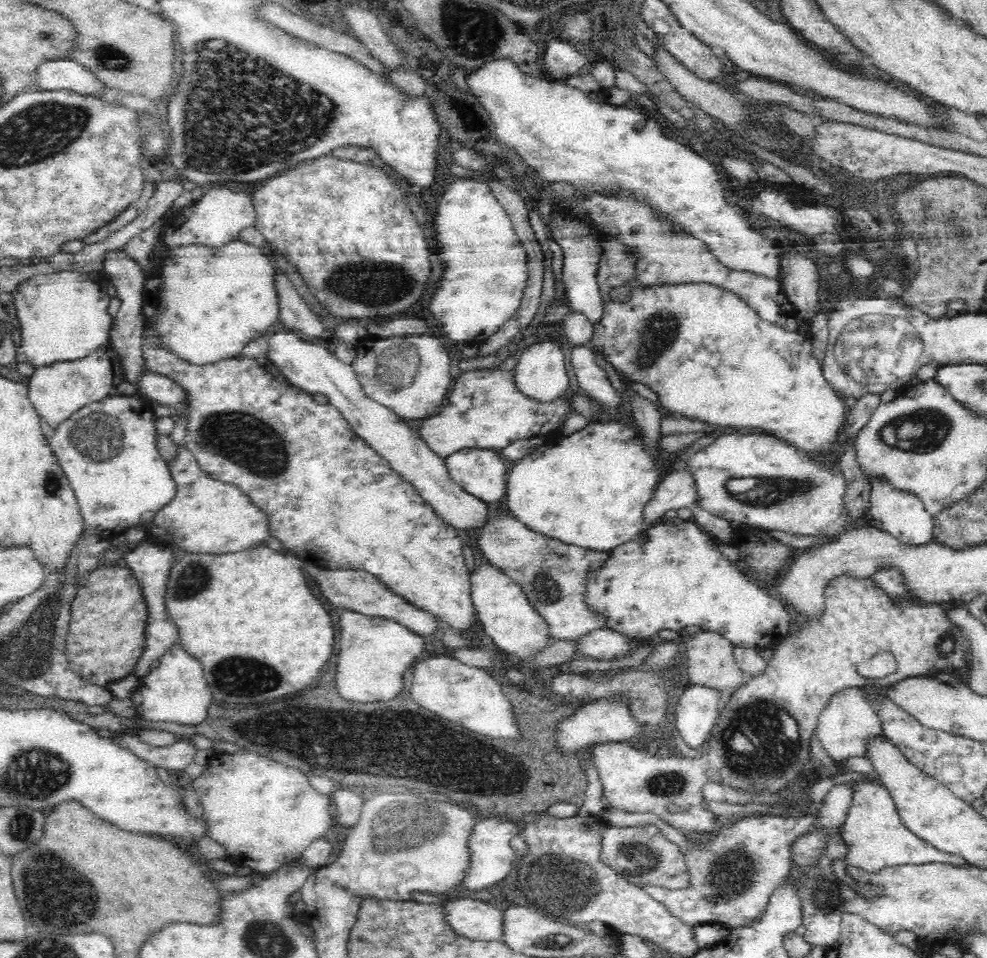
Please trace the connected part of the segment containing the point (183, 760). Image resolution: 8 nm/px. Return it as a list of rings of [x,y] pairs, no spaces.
[[[124,732],[123,736],[113,736],[121,746],[128,746],[134,754],[148,762],[153,768],[164,768],[177,773],[193,763],[198,750],[189,741],[178,741],[171,746],[152,747],[136,736]]]

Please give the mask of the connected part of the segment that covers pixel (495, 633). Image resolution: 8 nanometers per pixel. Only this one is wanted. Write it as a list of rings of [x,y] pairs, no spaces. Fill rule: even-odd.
[[[490,563],[475,566],[470,576],[470,596],[475,616],[485,634],[500,650],[504,650],[512,659],[526,660],[550,646],[548,621],[532,607],[524,589],[517,582]]]

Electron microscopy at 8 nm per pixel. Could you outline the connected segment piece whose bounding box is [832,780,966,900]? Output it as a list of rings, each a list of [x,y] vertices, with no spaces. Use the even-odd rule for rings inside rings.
[[[856,782],[852,787],[853,804],[840,828],[840,836],[848,845],[848,856],[846,858],[838,858],[834,860],[833,870],[839,880],[844,881],[851,886],[861,896],[865,896],[867,900],[876,900],[882,896],[882,887],[872,885],[870,881],[860,883],[847,872],[849,867],[862,869],[870,875],[876,875],[884,868],[898,867],[908,864],[928,864],[928,863],[946,863],[954,864],[964,868],[966,862],[964,858],[952,854],[939,851],[938,848],[929,845],[924,839],[916,836],[912,831],[908,830],[897,812],[895,803],[888,789],[884,786],[866,782]]]

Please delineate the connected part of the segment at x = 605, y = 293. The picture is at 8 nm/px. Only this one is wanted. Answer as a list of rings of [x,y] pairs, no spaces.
[[[616,237],[601,239],[601,257],[598,268],[598,285],[604,304],[610,302],[610,292],[620,286],[633,284],[637,258],[623,248]]]

